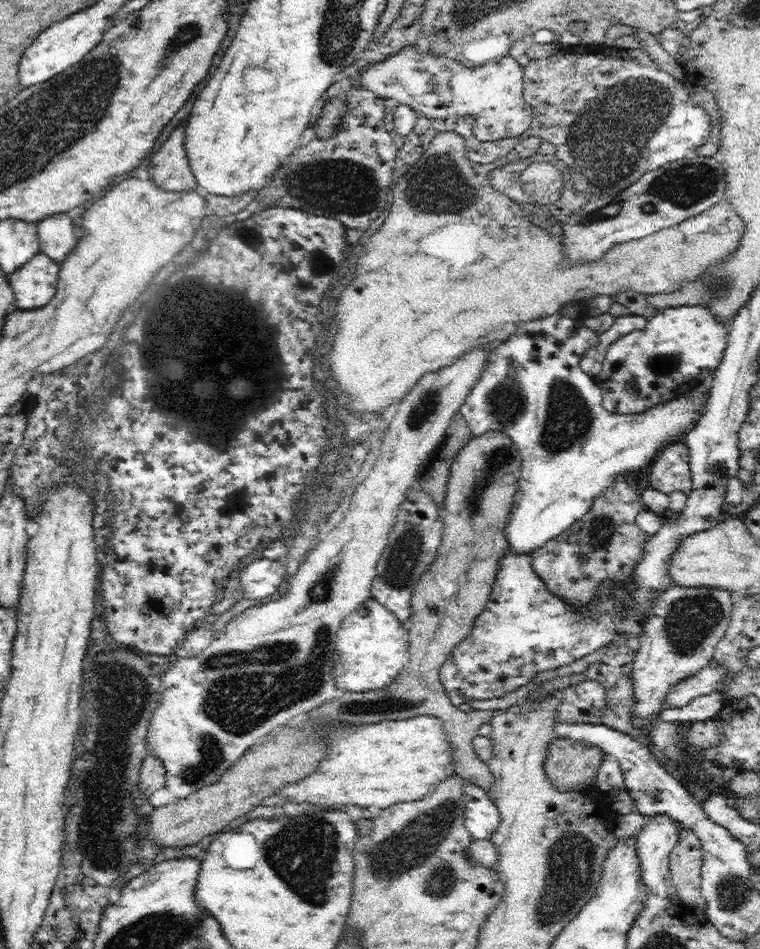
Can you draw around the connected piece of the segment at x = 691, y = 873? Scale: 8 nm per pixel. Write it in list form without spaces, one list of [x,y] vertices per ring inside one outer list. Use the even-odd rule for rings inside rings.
[[[682,828],[679,831],[677,846],[672,850],[669,858],[668,868],[672,873],[672,883],[681,901],[688,908],[700,903],[703,853],[697,834]]]

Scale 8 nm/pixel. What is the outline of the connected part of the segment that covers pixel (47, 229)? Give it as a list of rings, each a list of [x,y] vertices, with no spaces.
[[[58,213],[37,222],[40,252],[61,264],[78,242],[69,213]]]

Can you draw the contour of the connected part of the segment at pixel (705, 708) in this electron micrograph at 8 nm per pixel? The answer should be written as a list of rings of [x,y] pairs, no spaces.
[[[720,691],[693,698],[682,708],[665,706],[657,716],[657,720],[668,720],[674,722],[696,722],[705,721],[708,718],[718,716],[724,708],[725,697]]]

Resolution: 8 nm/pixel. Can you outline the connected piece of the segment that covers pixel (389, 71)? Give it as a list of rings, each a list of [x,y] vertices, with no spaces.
[[[417,45],[404,46],[402,50],[377,63],[367,66],[360,73],[361,87],[372,92],[376,97],[386,100],[396,100],[398,104],[405,104],[413,108],[416,113],[422,113],[426,118],[441,119],[449,116],[462,117],[469,114],[475,116],[473,126],[474,136],[484,142],[500,139],[521,137],[523,132],[530,128],[534,113],[528,102],[523,98],[523,66],[509,55],[492,59],[482,66],[468,67],[446,55],[434,55],[432,51],[426,56],[418,52]]]

